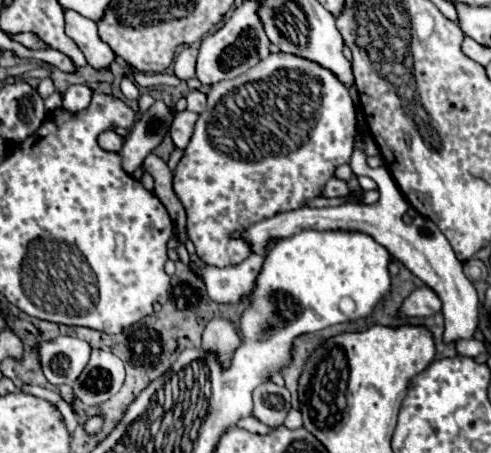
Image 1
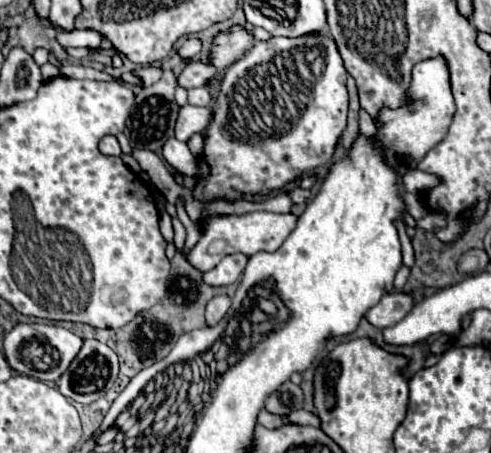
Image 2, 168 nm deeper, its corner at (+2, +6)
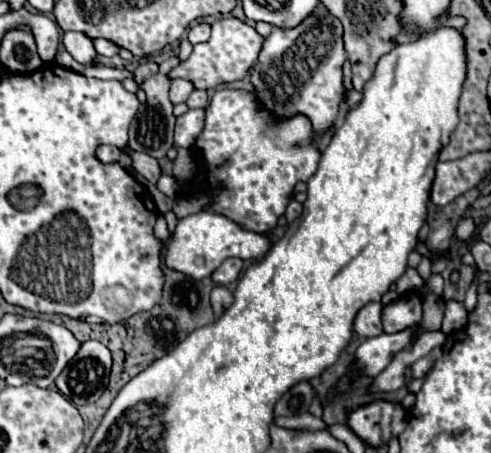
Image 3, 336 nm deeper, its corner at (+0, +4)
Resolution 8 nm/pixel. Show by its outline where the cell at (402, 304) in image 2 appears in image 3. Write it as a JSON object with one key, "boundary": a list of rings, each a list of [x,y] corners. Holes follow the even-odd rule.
{"boundary":[[[369,302],[363,306],[353,322],[353,330],[363,336],[363,338],[373,338],[381,334],[381,308],[383,304],[379,302]]]}

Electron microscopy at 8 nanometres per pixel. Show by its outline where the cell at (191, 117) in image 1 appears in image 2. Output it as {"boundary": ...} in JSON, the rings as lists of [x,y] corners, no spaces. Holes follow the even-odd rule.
{"boundary":[[[191,104],[183,106],[179,110],[179,118],[177,118],[177,126],[175,126],[177,140],[187,142],[193,134],[203,132],[209,120],[211,120],[211,110],[209,108],[191,106]]]}

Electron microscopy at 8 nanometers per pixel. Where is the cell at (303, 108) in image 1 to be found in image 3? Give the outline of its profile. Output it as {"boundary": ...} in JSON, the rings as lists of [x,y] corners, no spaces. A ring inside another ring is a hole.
{"boundary":[[[319,4],[295,28],[273,28],[251,70],[251,82],[265,108],[277,112],[277,116],[293,116],[293,112],[301,112],[309,116],[313,128],[321,134],[333,126],[339,102],[343,100],[343,62],[343,26],[323,4]]]}

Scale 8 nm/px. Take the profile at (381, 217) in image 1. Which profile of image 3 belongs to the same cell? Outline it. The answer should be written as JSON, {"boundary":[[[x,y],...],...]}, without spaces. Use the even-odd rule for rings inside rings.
{"boundary":[[[201,210],[197,214],[177,220],[175,232],[171,234],[171,242],[167,244],[165,266],[199,280],[211,276],[211,272],[219,268],[225,258],[237,256],[241,260],[251,260],[251,258],[265,256],[267,250],[269,250],[267,236],[245,232],[239,224],[233,224],[233,220]]]}

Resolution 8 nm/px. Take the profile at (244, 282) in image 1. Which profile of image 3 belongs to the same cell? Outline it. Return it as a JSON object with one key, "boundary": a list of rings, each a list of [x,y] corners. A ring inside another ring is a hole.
{"boundary":[[[227,258],[213,274],[211,274],[211,280],[215,284],[231,284],[239,278],[241,274],[241,266],[243,266],[243,260],[241,258]]]}

